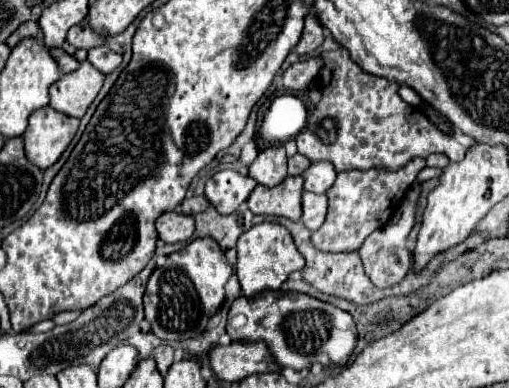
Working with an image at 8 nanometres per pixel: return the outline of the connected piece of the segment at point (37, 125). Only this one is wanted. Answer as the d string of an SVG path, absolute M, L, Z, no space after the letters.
M48 107L34 111L30 115L30 125L22 135L30 163L40 169L54 165L76 135L78 125L78 119L50 111Z

